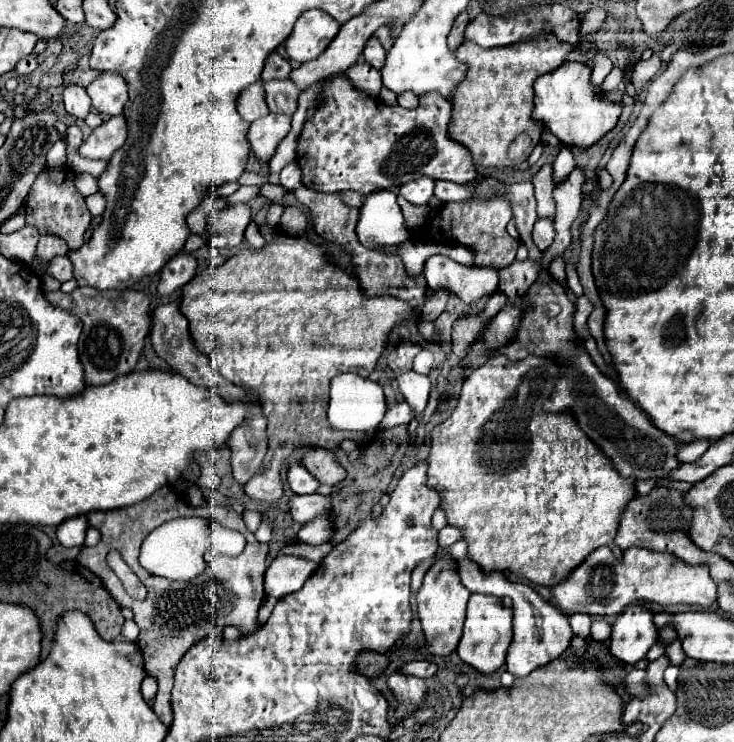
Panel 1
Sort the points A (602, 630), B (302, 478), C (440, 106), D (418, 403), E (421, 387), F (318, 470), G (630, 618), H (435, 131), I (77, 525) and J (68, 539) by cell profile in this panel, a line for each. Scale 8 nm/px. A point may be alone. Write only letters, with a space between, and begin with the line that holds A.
A
B
C H
D E
F
G
I J

